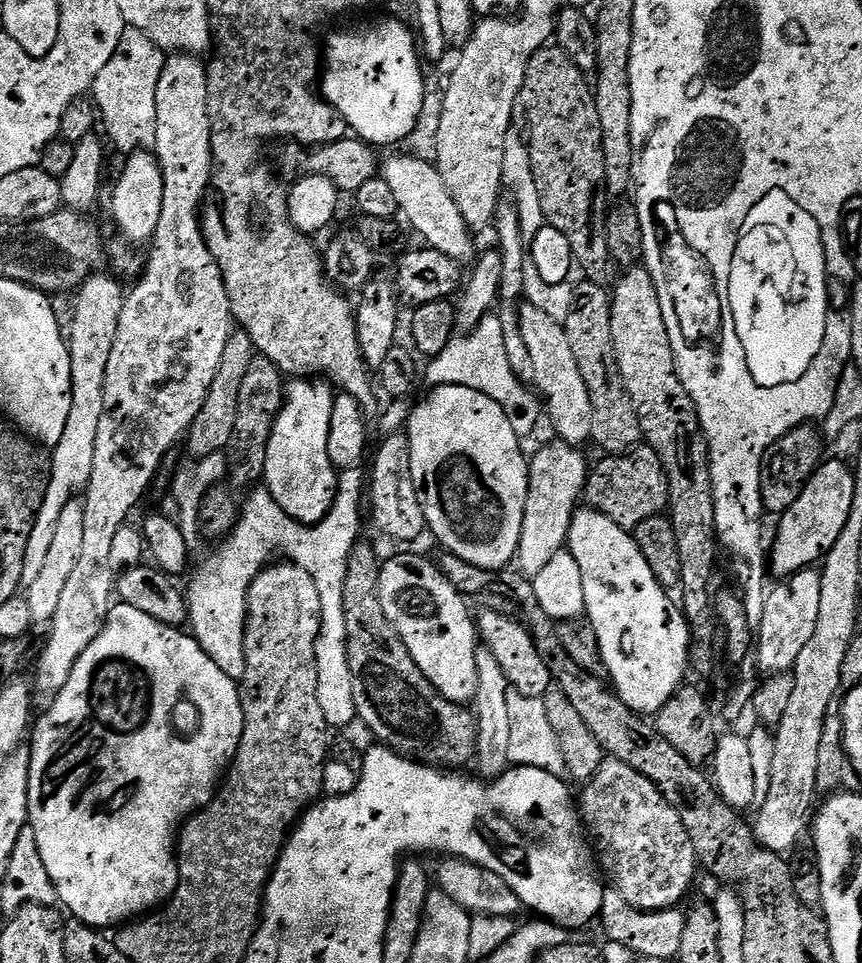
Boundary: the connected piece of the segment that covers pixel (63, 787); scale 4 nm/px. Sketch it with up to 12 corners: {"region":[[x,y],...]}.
{"region":[[113,603],[30,734],[57,901],[115,929],[244,729],[195,636]]}

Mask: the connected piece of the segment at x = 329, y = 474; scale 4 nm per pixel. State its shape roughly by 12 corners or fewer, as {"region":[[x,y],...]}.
{"region":[[331,383],[287,385],[263,487],[299,524],[336,501]]}

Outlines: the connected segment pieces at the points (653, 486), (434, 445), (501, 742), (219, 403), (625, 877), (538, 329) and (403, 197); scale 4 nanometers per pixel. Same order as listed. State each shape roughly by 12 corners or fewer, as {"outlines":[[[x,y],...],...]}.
{"outlines":[[[647,446],[593,467],[583,503],[635,530],[668,507]],[[441,384],[406,425],[444,552],[516,559],[528,460],[478,390]],[[477,647],[473,700],[479,779],[510,767],[505,671]],[[233,331],[198,418],[193,458],[224,452],[238,422],[238,390],[257,355]],[[604,759],[578,796],[595,859],[641,912],[698,876],[678,809]],[[520,306],[534,388],[565,444],[587,445],[592,407],[563,323]],[[416,156],[383,161],[399,215],[427,247],[477,259],[473,233]]]}

